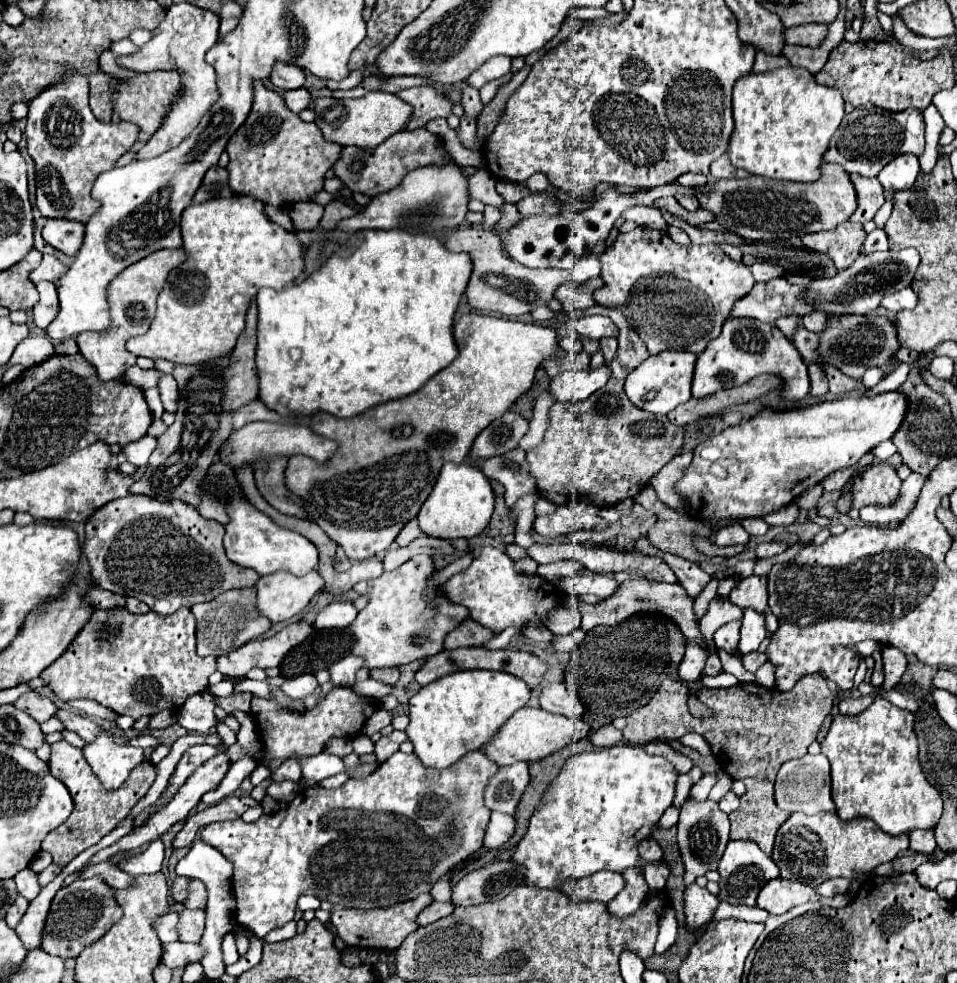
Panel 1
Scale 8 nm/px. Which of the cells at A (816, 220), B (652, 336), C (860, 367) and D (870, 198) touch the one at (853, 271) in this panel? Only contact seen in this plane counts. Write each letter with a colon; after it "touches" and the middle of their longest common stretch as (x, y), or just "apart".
A: apart
B: touches (740, 299)
C: touches (852, 313)
D: apart

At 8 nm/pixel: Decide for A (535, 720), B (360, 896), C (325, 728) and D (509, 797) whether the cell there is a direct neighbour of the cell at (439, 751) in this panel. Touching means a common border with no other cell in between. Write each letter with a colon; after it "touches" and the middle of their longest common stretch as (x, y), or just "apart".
A: touches (503, 725)
B: touches (448, 765)
C: apart
D: apart

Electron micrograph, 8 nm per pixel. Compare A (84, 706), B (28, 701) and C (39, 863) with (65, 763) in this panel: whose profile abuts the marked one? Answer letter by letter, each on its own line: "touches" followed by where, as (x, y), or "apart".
A: apart
B: apart
C: touches (49, 853)

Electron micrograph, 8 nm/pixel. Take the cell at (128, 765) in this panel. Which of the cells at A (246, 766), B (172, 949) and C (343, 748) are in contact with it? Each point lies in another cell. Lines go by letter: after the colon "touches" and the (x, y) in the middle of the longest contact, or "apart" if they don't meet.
A: apart
B: apart
C: apart

